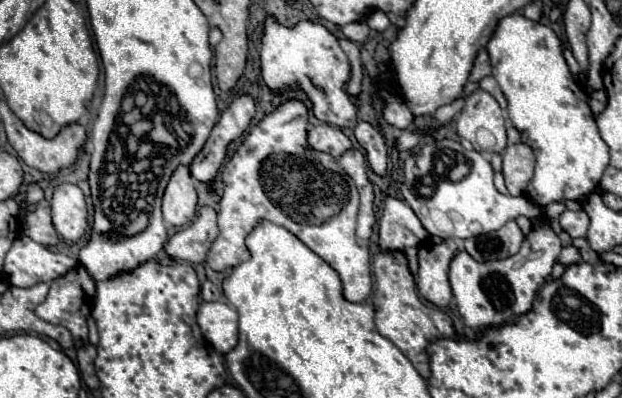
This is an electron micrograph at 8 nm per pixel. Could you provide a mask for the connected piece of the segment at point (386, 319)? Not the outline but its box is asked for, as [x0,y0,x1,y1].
[373,252,455,380]

